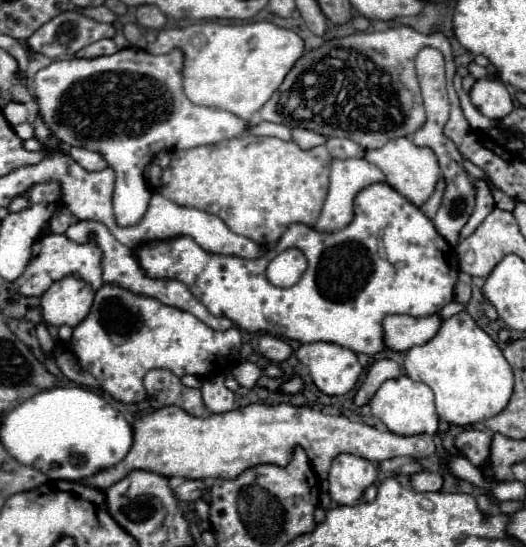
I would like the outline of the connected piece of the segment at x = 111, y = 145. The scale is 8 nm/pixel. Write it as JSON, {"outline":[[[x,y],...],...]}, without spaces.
{"outline":[[[129,49],[125,53],[129,55],[127,61],[121,61],[121,51],[117,51],[115,55],[95,59],[53,61],[45,69],[37,71],[33,77],[33,93],[37,97],[39,113],[49,125],[49,129],[57,135],[57,139],[61,139],[61,143],[75,143],[79,147],[99,151],[107,159],[109,167],[113,167],[113,209],[115,219],[121,227],[139,223],[149,207],[151,191],[143,177],[143,169],[151,163],[157,151],[211,145],[239,137],[245,131],[249,131],[249,123],[245,119],[239,119],[237,115],[231,115],[229,111],[217,107],[195,105],[183,95],[183,53],[179,49],[167,55],[149,55],[143,49]]]}

